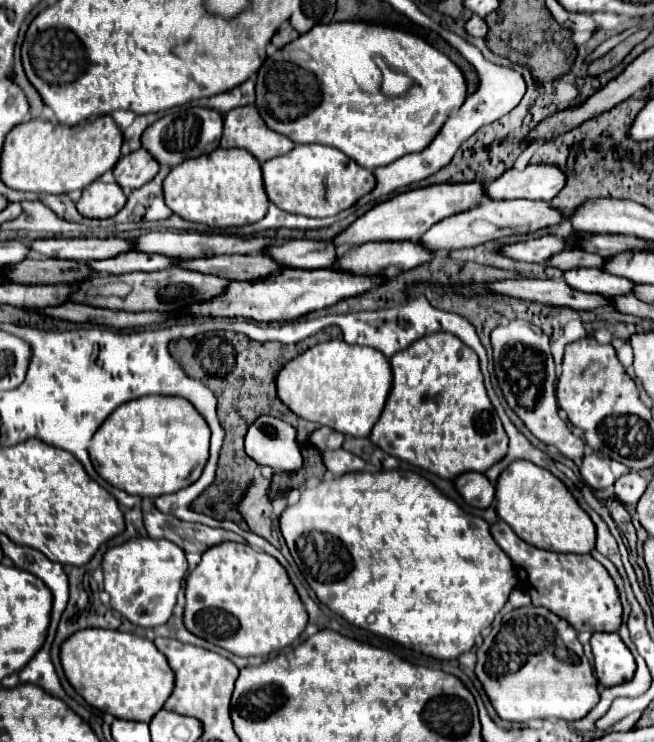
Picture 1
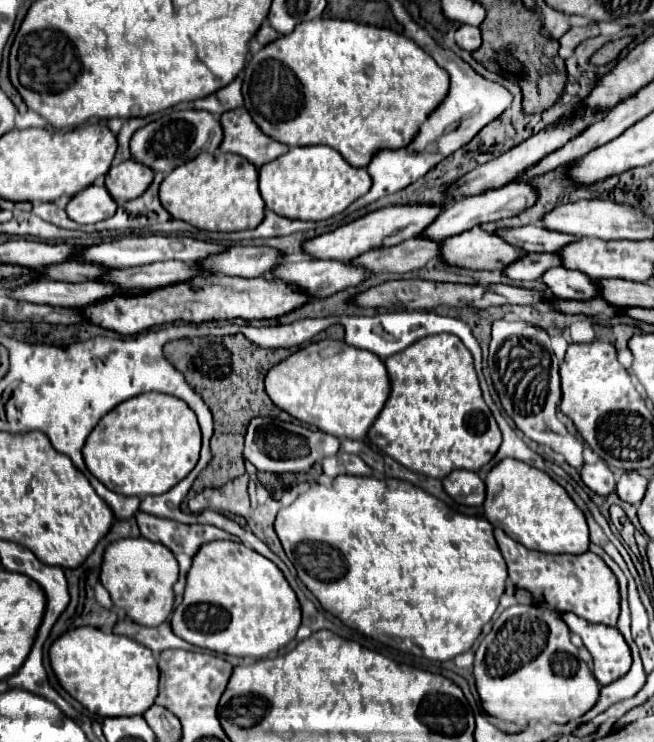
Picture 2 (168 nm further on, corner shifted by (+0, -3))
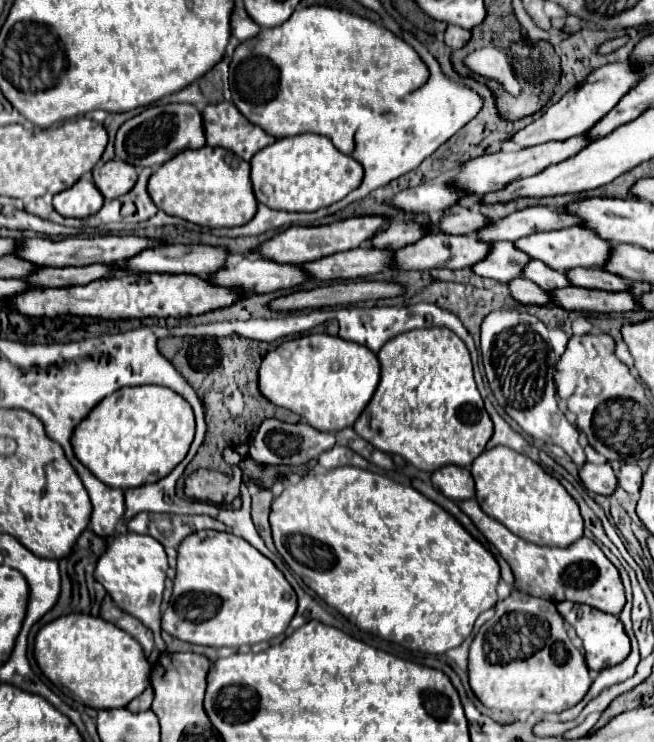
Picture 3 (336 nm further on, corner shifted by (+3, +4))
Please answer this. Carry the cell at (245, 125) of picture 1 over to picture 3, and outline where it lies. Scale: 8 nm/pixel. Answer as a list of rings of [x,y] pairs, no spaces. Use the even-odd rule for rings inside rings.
[[[220,102],[220,104],[214,104],[214,106],[206,106],[204,108],[204,128],[206,128],[206,136],[208,136],[208,140],[206,140],[208,146],[220,146],[220,148],[232,150],[240,158],[244,158],[246,162],[250,162],[250,158],[258,150],[276,142],[274,136],[266,134],[260,126],[248,122],[232,102]]]

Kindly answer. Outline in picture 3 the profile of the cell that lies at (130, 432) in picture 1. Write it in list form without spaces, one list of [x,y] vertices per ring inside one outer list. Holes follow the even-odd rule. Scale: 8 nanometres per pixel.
[[[134,386],[106,396],[76,426],[72,448],[100,482],[126,490],[168,476],[186,458],[194,430],[194,412],[180,394],[166,386]]]

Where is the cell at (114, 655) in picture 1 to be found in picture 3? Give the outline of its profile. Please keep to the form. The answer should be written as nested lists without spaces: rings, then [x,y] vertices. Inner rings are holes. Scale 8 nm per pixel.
[[[68,614],[46,624],[36,636],[34,656],[38,666],[50,678],[52,684],[66,688],[76,702],[90,708],[106,708],[106,710],[122,708],[148,688],[150,664],[140,644],[136,644],[136,640],[128,636],[128,632],[116,628],[114,624],[108,624],[102,618],[94,618],[90,614]]]

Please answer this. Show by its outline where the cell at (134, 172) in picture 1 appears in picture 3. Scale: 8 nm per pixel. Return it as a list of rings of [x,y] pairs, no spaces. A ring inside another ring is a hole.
[[[118,158],[96,166],[92,170],[94,176],[94,184],[98,186],[98,190],[102,192],[102,196],[106,200],[112,200],[116,196],[122,196],[124,192],[132,190],[132,184],[136,184],[138,180],[138,170],[132,164],[126,164]]]

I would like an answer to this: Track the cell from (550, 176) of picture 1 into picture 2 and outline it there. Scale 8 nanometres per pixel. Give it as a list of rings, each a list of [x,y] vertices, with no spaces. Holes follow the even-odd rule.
[[[507,183],[499,189],[491,189],[491,191],[485,191],[483,195],[475,195],[475,197],[463,197],[463,199],[457,199],[455,203],[447,205],[439,215],[437,219],[423,231],[421,237],[427,237],[431,241],[443,241],[451,235],[457,235],[457,233],[463,233],[475,225],[481,225],[481,223],[487,223],[487,221],[499,221],[499,219],[505,219],[505,217],[513,217],[513,215],[519,215],[521,211],[525,211],[527,207],[531,207],[533,203],[537,201],[537,193],[535,189],[529,185],[529,183]]]

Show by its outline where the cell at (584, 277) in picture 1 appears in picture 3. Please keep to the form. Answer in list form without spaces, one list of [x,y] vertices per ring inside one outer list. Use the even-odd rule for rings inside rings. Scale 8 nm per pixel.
[[[532,260],[524,268],[524,278],[532,280],[540,288],[544,288],[546,292],[552,292],[552,290],[570,286],[570,280],[568,280],[568,276],[564,272],[558,272],[558,270],[548,268],[546,264],[542,264],[542,260]]]

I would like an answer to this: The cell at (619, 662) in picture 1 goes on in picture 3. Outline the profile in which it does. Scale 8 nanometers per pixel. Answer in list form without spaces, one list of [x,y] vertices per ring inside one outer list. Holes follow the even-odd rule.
[[[560,602],[558,604],[558,612],[562,614],[562,618],[566,622],[570,622],[578,634],[578,638],[584,642],[584,652],[586,652],[586,664],[592,672],[600,672],[608,666],[616,666],[622,660],[628,658],[630,652],[630,638],[624,632],[622,622],[606,612],[588,608],[586,604],[576,604],[576,602]]]

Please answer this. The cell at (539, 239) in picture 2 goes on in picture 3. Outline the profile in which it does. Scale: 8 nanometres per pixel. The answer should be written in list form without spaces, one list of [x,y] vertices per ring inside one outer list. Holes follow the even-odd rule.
[[[460,204],[444,210],[442,220],[438,222],[438,230],[448,234],[476,234],[478,230],[486,228],[490,224],[488,218],[484,218],[478,208],[466,210]]]

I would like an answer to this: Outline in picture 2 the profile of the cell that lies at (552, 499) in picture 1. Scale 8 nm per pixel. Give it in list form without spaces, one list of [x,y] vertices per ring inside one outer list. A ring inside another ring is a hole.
[[[503,459],[487,473],[485,491],[483,513],[487,521],[527,549],[543,553],[585,553],[589,549],[589,529],[583,511],[547,473],[523,461]]]

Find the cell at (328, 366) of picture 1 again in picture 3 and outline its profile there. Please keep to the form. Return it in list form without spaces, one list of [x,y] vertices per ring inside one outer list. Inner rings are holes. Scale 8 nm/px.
[[[308,334],[296,340],[282,342],[276,350],[268,352],[260,364],[260,392],[276,406],[288,408],[300,414],[308,424],[322,432],[338,432],[354,426],[370,398],[374,396],[380,382],[380,360],[378,356],[356,342],[346,342],[340,336],[330,334]]]

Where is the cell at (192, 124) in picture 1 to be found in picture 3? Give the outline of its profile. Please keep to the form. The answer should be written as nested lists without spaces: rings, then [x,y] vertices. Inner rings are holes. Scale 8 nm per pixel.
[[[162,104],[150,106],[138,116],[126,120],[116,134],[116,158],[136,168],[158,168],[176,154],[188,148],[206,146],[202,112],[192,104]]]

